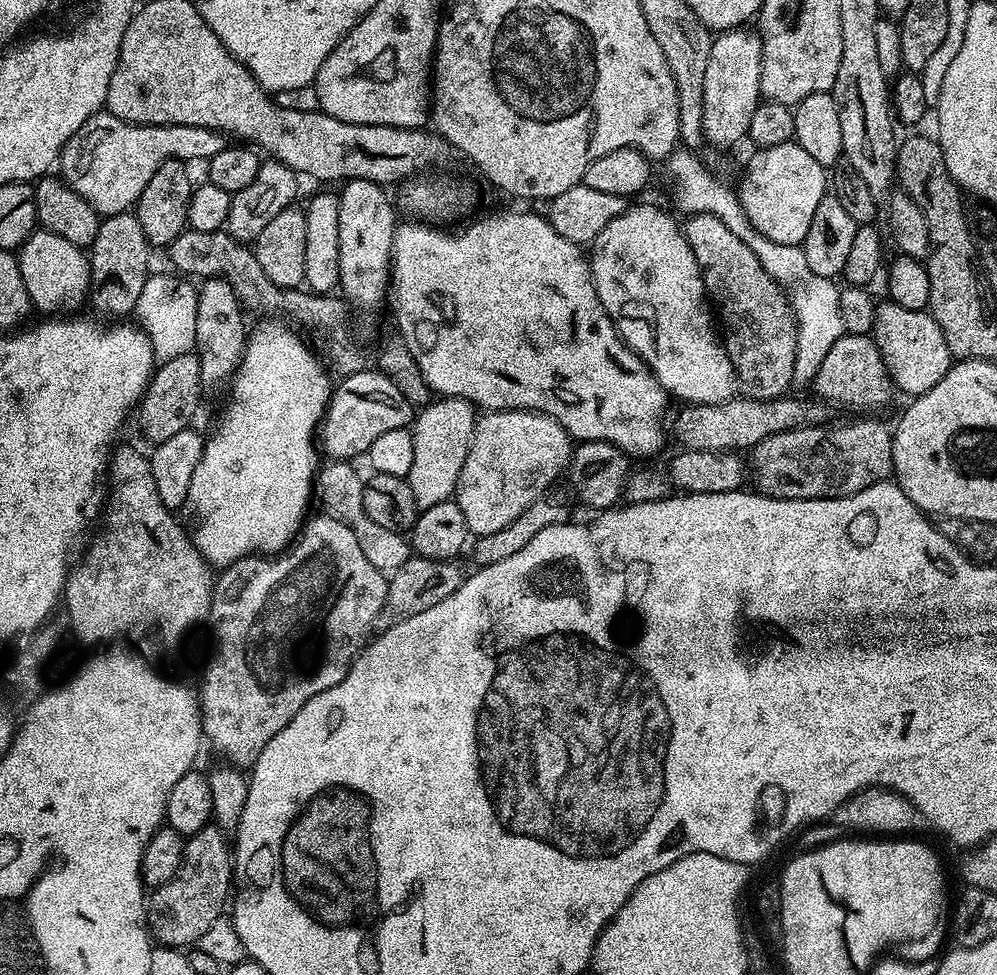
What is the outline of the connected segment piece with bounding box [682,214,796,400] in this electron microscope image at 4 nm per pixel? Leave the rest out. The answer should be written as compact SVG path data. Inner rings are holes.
M710 214L688 216L683 221L684 237L694 250L698 270L702 274L704 291L714 305L722 343L732 363L739 391L749 400L777 400L793 387L794 354L796 353L796 321L786 292L766 270L762 270L760 256L750 250L718 218Z

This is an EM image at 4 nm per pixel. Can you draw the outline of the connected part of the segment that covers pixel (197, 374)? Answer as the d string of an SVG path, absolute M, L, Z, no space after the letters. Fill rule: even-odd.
M195 351L180 354L178 358L165 360L152 373L152 381L144 391L144 397L140 399L138 405L138 416L140 412L140 432L149 440L149 445L155 446L166 442L166 438L174 438L178 430L189 427L196 416L196 407L202 401L200 383L202 382L202 366L198 362Z

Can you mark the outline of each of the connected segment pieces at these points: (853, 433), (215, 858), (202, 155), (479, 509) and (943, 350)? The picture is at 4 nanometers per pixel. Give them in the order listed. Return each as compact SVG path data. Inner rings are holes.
M880 420L831 424L791 428L759 440L750 452L755 491L779 500L833 500L858 494L893 475L893 429L889 425L887 428Z
M215 826L187 837L183 868L173 880L151 893L146 904L146 919L157 945L187 949L199 942L202 934L225 915L234 888L234 852L229 841L227 844L224 840L227 840L225 833Z
M101 110L70 138L60 154L59 171L65 184L86 198L101 217L129 211L136 199L146 190L146 182L154 178L154 170L167 160L207 162L226 147L229 137L202 126L181 124L131 124ZM64 171L64 172L63 172Z
M485 411L472 431L466 462L462 462L462 474L454 493L469 533L479 538L502 530L502 526L510 526L532 500L545 495L559 476L561 479L572 461L573 447L574 441L565 428L541 412Z
M880 302L876 306L876 321L872 327L874 339L884 355L884 364L892 376L893 385L915 398L926 394L930 386L938 386L954 363L954 357L946 346L946 338L933 318L931 312L925 310L906 310L906 306L898 306L891 302Z

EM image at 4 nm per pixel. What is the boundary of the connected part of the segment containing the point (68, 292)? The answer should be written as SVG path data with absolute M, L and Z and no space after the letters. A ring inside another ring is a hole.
M37 230L18 249L22 282L30 294L33 309L40 314L72 314L80 303L87 301L92 287L91 262L85 249L66 242L53 232Z

